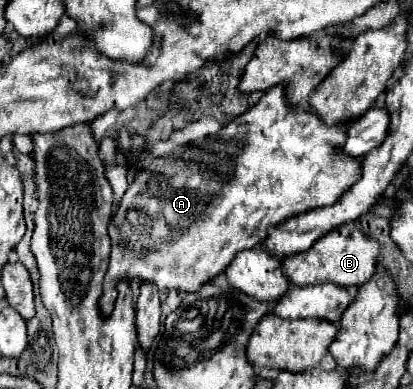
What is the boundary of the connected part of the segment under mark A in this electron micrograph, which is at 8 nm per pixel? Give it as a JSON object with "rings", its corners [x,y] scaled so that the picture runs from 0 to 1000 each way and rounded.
{"rings":[[[668,219],[639,239],[615,275],[567,301],[533,342],[455,368],[402,404],[383,404],[324,460],[271,558],[271,656],[252,717],[242,794],[252,810],[271,805],[281,774],[276,722],[291,712],[315,722],[324,712],[339,722],[368,722],[387,753],[407,753],[412,743],[479,748],[489,728],[533,707],[576,645],[620,635],[644,609],[654,578],[814,522],[814,512],[823,512],[823,501],[872,460],[877,409],[852,404],[881,404],[896,383],[930,368],[939,352],[939,316],[939,280],[901,275],[872,306],[852,311],[847,326],[843,316],[794,326],[789,316],[775,316],[775,301],[755,296],[755,285],[707,275],[688,249],[688,219]]]}

